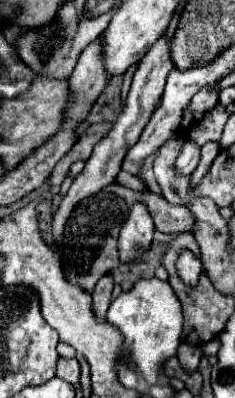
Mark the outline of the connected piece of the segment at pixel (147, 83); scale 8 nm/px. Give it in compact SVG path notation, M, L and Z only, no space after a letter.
M166 33L148 49L148 53L144 55L144 59L138 63L138 69L134 73L134 81L126 99L126 107L124 111L118 115L116 123L112 125L112 129L108 131L108 135L104 135L104 139L100 139L100 143L94 147L92 157L86 161L86 167L76 175L76 179L72 181L72 187L68 189L66 197L62 199L58 211L54 213L54 221L52 221L52 233L54 233L54 245L62 247L62 233L64 233L64 225L68 221L68 215L72 213L72 209L86 197L96 195L96 191L100 191L102 187L114 183L116 175L120 173L120 165L122 159L126 155L126 151L140 139L140 133L144 131L146 123L150 121L152 111L156 109L156 103L164 91L166 85L166 75L172 69L172 61L170 61L170 51L168 51L168 37Z

